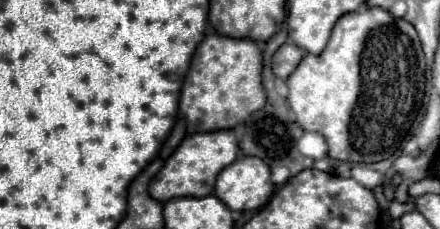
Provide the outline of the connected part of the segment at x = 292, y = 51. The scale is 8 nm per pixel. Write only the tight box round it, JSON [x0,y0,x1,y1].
[272,42,306,80]

